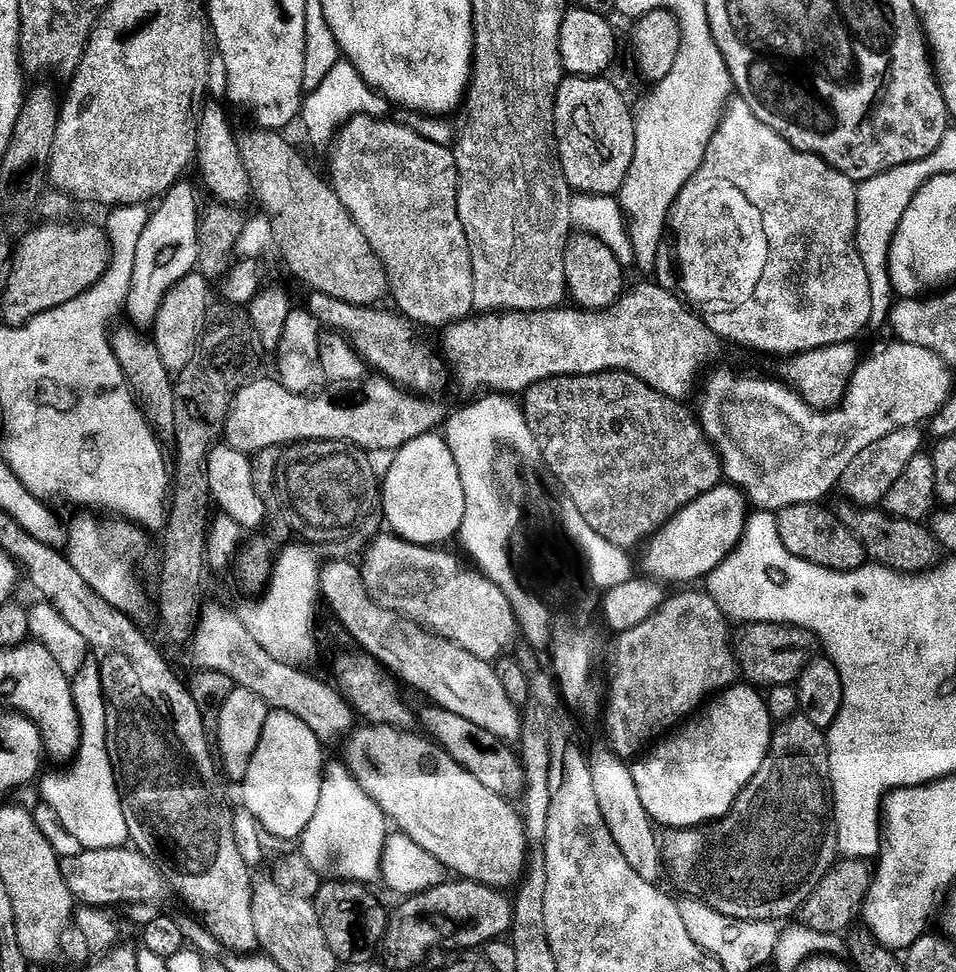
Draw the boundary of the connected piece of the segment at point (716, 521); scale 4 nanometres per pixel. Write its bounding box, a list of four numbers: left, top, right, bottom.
[643,482,750,586]

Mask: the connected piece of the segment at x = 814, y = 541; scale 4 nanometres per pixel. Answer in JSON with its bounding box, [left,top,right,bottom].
[778,503,866,572]

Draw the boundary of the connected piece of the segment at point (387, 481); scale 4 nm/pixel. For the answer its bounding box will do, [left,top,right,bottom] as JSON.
[382,434,469,547]

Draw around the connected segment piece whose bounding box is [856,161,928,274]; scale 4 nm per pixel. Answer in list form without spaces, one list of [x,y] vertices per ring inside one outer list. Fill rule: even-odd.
[[[918,161],[891,168],[888,172],[878,172],[867,177],[868,180],[858,188],[860,198],[860,224],[856,227],[858,245],[864,256],[864,265],[869,272],[879,274],[886,268],[885,253],[889,251],[892,237],[910,206],[910,202],[920,193],[922,185],[928,183],[928,166]],[[884,252],[884,255],[880,257]]]

